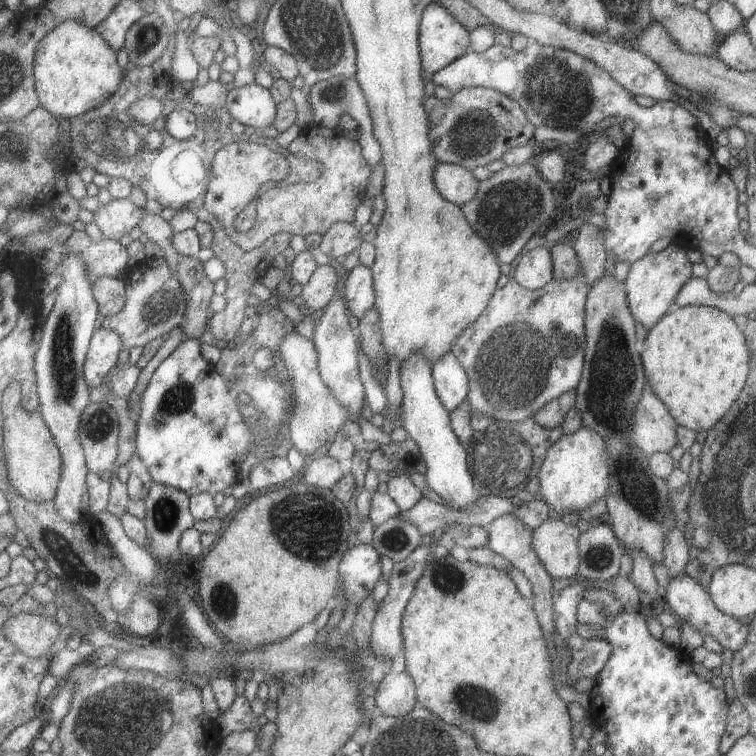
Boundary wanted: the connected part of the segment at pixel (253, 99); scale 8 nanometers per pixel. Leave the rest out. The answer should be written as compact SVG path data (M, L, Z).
M254 82L248 86L235 86L229 92L228 108L230 114L257 131L273 126L278 118L279 104L274 98L271 88Z

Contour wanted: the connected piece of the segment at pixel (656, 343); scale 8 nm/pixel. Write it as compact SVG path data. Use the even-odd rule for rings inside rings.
M683 306L665 313L649 329L641 359L648 388L664 402L679 426L689 428L695 433L712 428L732 408L746 384L750 370L750 353L744 333L731 315L709 306Z

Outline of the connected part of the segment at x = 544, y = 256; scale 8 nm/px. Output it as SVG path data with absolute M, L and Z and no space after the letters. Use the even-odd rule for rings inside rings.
M536 247L522 256L513 278L524 288L536 290L544 288L554 278L553 268L551 251Z

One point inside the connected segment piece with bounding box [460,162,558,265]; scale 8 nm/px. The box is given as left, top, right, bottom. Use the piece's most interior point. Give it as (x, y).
(514, 203)

